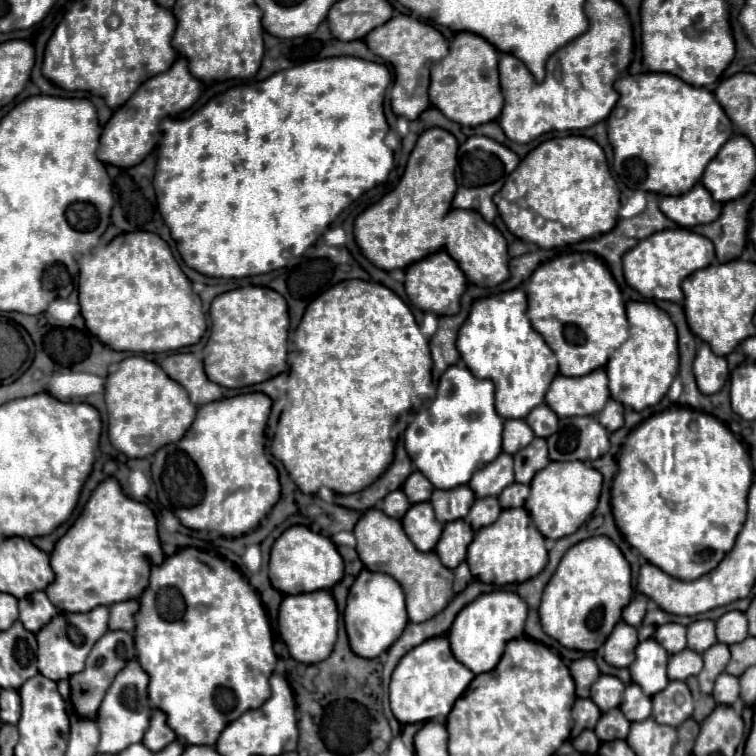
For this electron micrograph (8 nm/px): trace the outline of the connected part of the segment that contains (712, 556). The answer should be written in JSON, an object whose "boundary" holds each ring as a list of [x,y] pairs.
{"boundary":[[[690,407],[666,409],[662,413],[652,415],[650,419],[642,421],[626,437],[626,441],[624,441],[624,445],[620,449],[620,455],[618,455],[618,473],[616,473],[614,485],[612,485],[612,515],[616,519],[618,529],[626,537],[626,541],[634,549],[638,549],[638,553],[644,559],[648,559],[648,563],[660,567],[664,573],[668,573],[668,575],[672,575],[676,579],[692,581],[692,579],[698,579],[704,573],[712,571],[724,559],[724,555],[732,549],[732,545],[736,541],[736,535],[740,533],[740,529],[742,529],[742,525],[746,521],[746,495],[748,495],[750,485],[752,485],[752,463],[750,463],[750,455],[744,449],[742,441],[722,421],[718,421],[710,413],[702,413],[702,411],[696,411],[696,409],[690,409]]]}

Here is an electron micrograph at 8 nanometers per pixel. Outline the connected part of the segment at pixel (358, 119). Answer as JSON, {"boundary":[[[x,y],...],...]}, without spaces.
{"boundary":[[[330,57],[330,59],[314,59],[284,71],[270,75],[264,81],[254,81],[252,85],[236,85],[214,97],[204,105],[204,109],[196,111],[188,119],[164,119],[160,125],[162,139],[158,145],[158,163],[154,175],[154,189],[160,215],[170,227],[172,239],[176,241],[178,253],[184,263],[208,277],[248,277],[262,275],[274,269],[282,269],[292,257],[300,257],[316,239],[324,233],[324,229],[338,217],[338,213],[358,199],[366,189],[386,181],[394,157],[392,149],[386,145],[388,123],[384,117],[384,91],[392,81],[388,67],[382,63],[366,61],[360,57]]]}

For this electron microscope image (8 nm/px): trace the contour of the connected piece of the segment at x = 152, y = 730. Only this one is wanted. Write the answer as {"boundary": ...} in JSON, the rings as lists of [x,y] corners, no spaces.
{"boundary":[[[154,709],[152,711],[152,725],[148,727],[148,733],[144,735],[144,741],[142,743],[152,753],[156,753],[156,751],[164,749],[172,741],[176,741],[176,733],[172,733],[172,729],[168,727],[164,713],[160,713],[160,709]]]}

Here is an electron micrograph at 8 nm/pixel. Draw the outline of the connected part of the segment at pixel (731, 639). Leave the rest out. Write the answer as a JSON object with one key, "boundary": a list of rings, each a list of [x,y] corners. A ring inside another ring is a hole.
{"boundary":[[[728,611],[716,621],[716,635],[720,643],[732,645],[748,637],[748,619],[742,611]]]}

